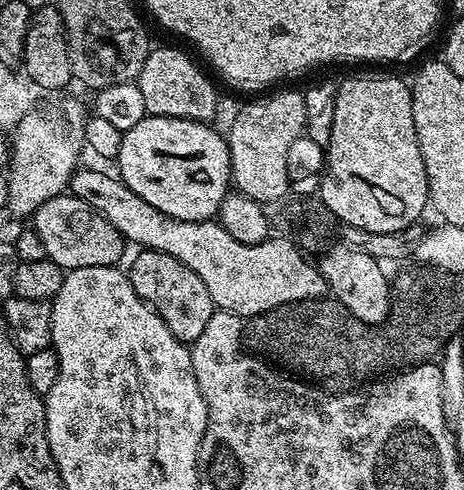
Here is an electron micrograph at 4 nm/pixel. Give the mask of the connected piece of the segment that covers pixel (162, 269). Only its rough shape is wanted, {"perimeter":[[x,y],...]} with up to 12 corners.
{"perimeter":[[141,249],[131,287],[180,341],[199,339],[215,312],[191,267]]}

